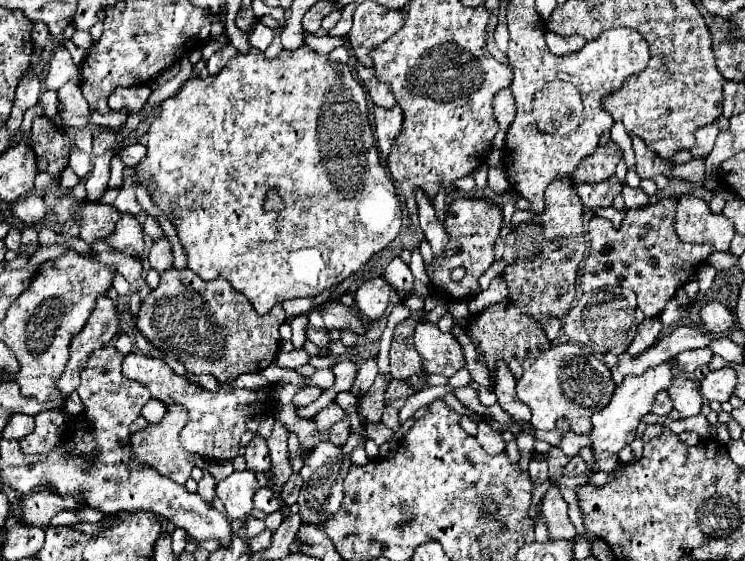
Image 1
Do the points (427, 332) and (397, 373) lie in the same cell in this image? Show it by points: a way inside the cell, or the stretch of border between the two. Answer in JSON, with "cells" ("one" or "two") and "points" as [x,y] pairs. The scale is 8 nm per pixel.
{"cells":"two","points":[[424,373],[420,354],[418,353],[418,351],[416,351],[416,348],[414,347],[413,334],[416,325],[419,325],[423,322],[427,322]]}

